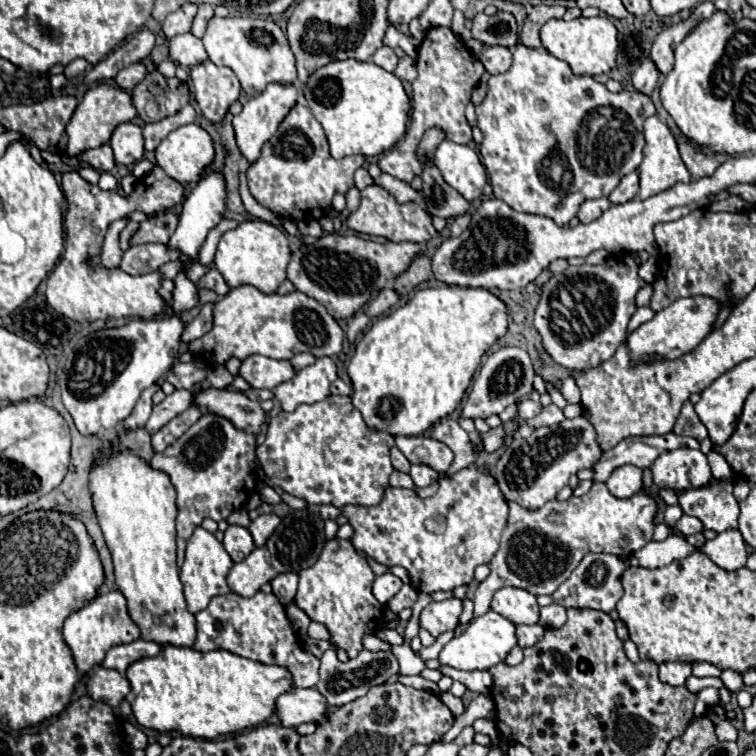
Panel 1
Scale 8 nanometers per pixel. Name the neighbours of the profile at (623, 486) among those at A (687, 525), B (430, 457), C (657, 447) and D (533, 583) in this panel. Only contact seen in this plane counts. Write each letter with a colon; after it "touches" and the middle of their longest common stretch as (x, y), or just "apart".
A: apart
B: apart
C: touches (622, 465)
D: touches (618, 497)

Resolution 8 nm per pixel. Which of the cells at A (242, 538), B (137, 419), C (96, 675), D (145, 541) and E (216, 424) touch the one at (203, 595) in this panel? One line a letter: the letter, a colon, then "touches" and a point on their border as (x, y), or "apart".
A: touches (227, 553)
B: apart
C: apart
D: touches (183, 592)
E: touches (186, 545)

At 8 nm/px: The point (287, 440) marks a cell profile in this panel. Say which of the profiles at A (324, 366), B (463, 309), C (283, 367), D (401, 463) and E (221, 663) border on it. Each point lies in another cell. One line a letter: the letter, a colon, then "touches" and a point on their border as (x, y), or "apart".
A: touches (305, 403)
B: touches (365, 422)
C: apart
D: touches (390, 458)
E: apart

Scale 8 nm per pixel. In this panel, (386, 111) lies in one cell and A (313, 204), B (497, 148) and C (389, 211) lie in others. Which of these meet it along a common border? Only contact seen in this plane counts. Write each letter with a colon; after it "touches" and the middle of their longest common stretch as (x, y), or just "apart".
A: touches (326, 137)
B: apart
C: apart

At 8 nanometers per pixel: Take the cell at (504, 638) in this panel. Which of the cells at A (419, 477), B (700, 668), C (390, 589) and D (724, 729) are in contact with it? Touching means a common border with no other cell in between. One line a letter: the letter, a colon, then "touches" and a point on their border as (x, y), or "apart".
A: apart
B: apart
C: apart
D: apart

